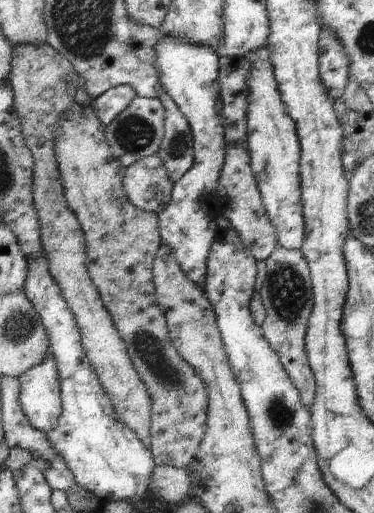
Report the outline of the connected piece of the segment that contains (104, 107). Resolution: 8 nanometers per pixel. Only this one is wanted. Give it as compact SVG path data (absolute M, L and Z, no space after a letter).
M130 85L117 86L106 91L93 101L92 106L99 119L106 126L111 125L139 96L137 90Z

